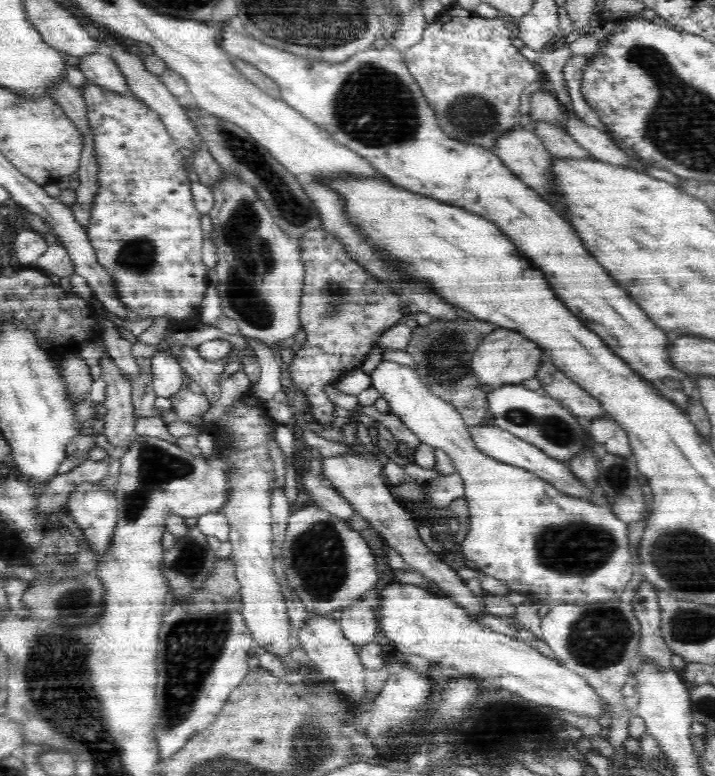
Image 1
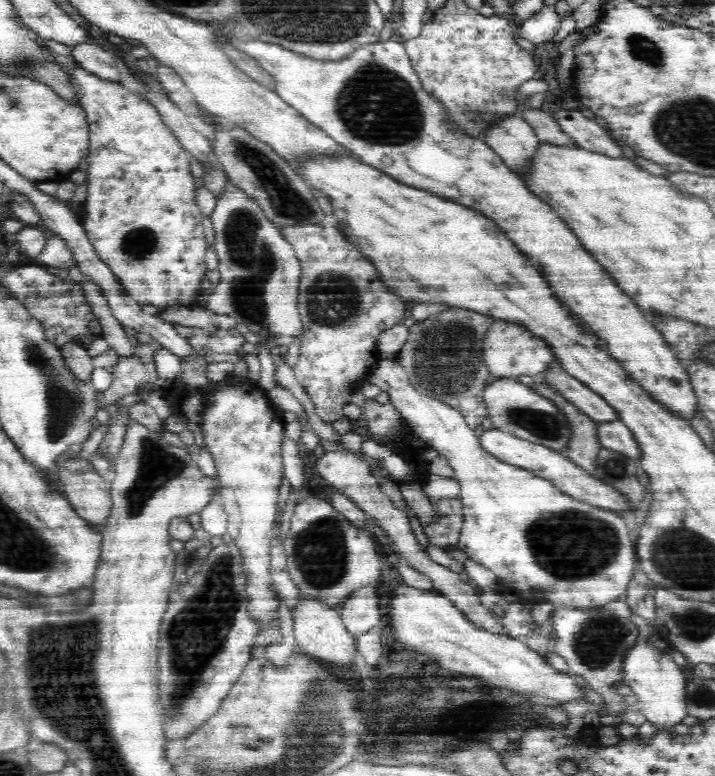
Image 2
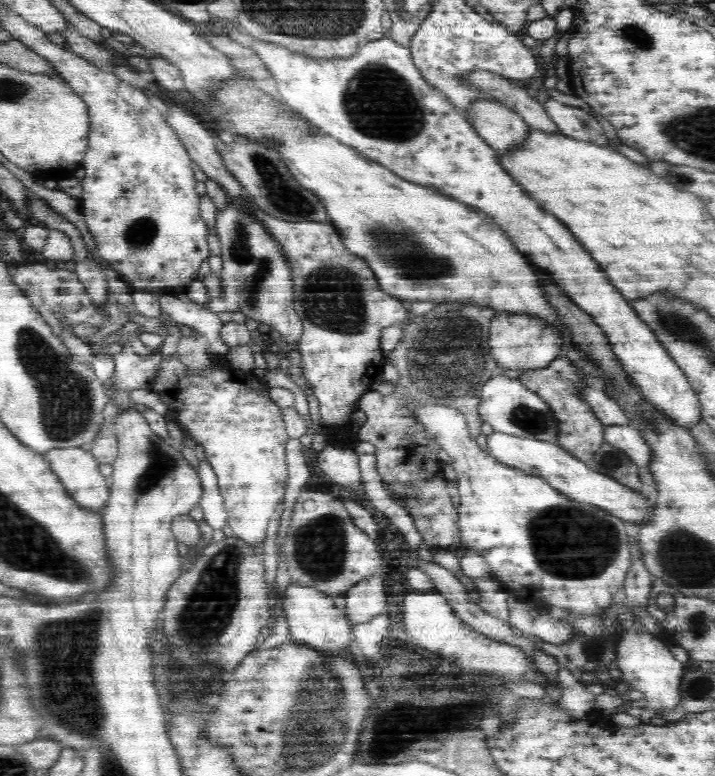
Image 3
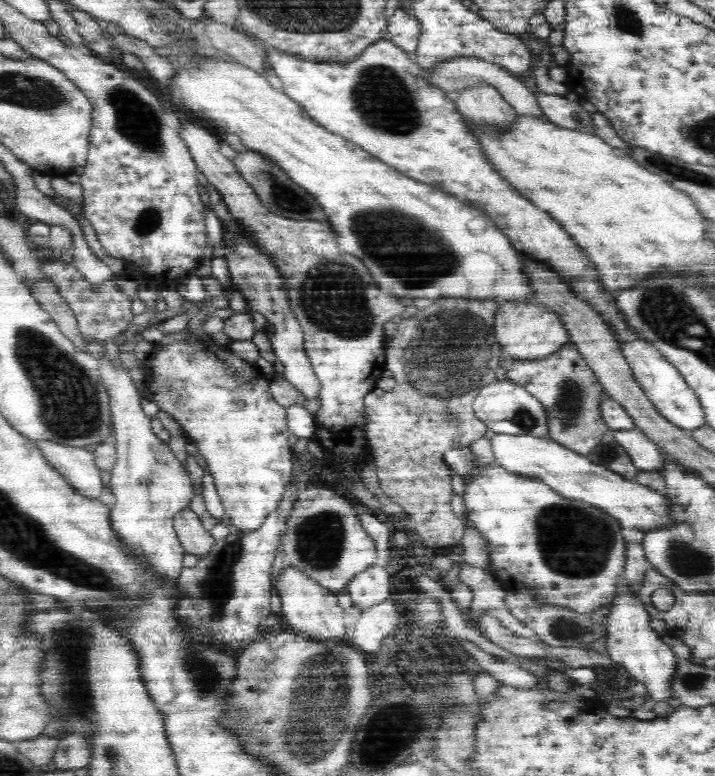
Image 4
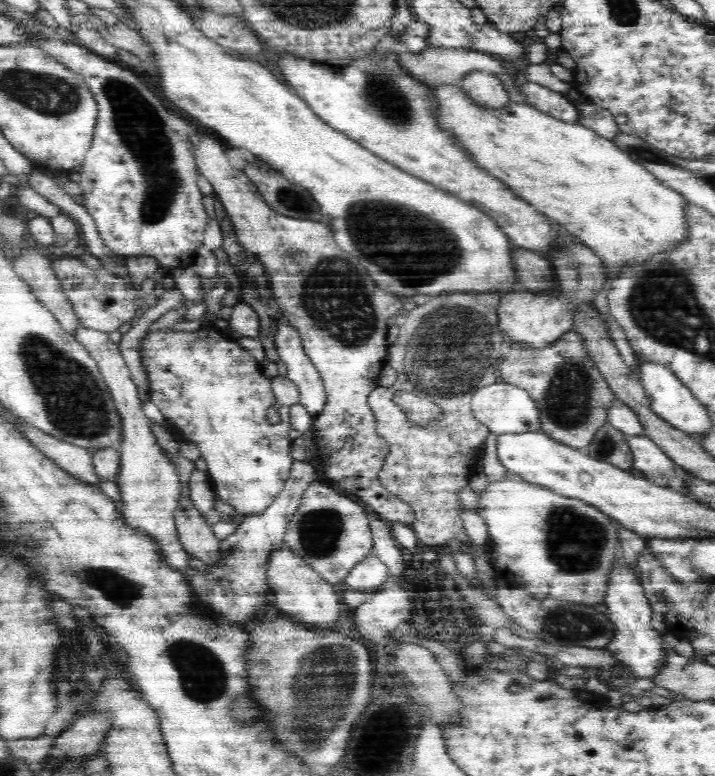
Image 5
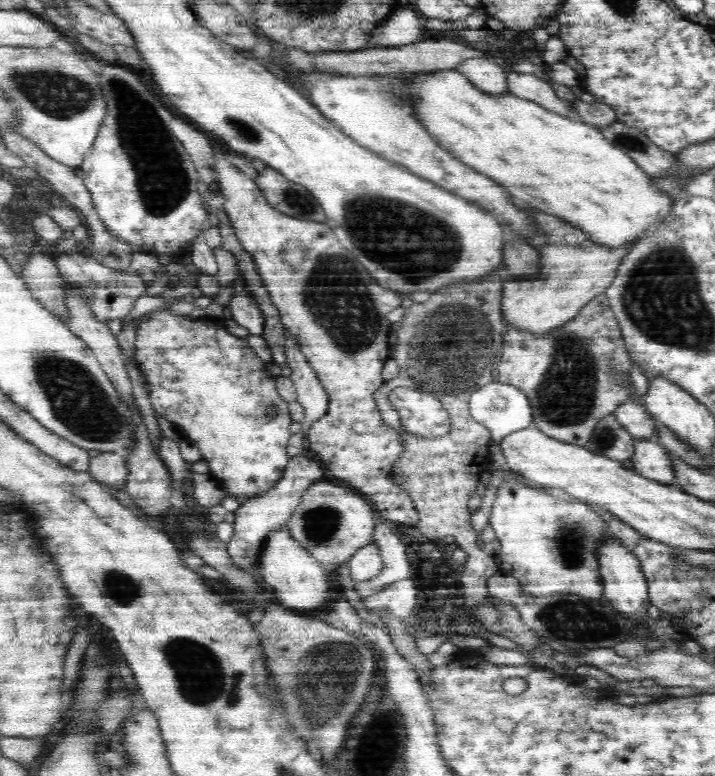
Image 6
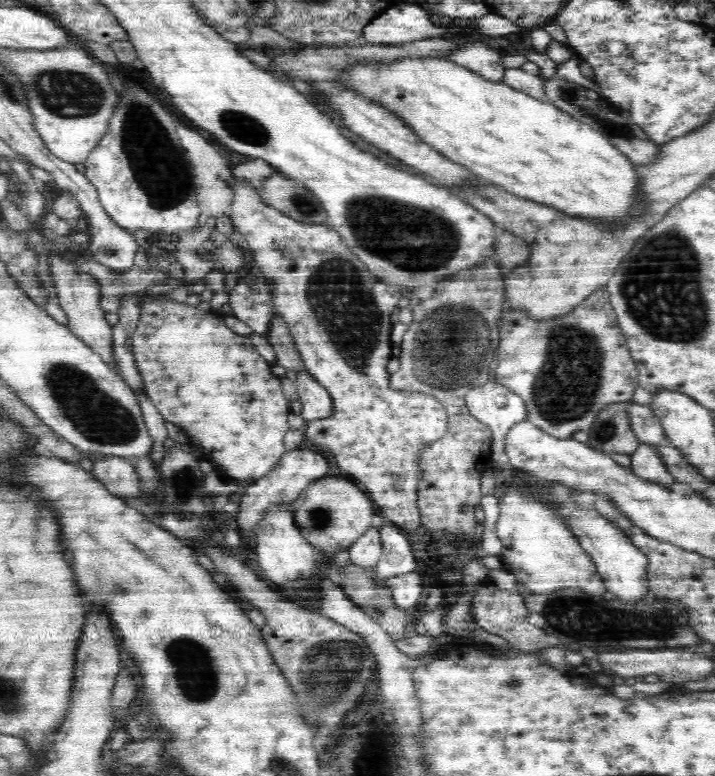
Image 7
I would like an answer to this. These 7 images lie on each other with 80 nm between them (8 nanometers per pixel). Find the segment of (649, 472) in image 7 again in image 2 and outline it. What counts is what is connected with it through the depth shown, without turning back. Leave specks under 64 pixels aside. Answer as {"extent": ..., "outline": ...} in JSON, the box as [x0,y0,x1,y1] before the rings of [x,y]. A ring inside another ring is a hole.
{"extent":[597,420,641,461],"outline":[[[621,420],[598,423],[597,439],[603,448],[625,454],[634,461],[641,457],[639,444],[632,431]]]}

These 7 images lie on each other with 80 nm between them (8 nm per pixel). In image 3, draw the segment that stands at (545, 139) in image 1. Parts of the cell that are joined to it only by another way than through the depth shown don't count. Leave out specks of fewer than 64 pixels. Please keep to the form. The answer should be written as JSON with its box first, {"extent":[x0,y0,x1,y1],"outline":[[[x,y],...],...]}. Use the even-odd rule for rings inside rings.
{"extent":[462,70,562,134],"outline":[[[485,70],[468,72],[466,76],[462,76],[462,79],[464,79],[464,83],[479,87],[479,90],[490,94],[498,102],[505,103],[506,106],[516,111],[526,121],[526,124],[534,130],[541,130],[548,134],[562,133],[544,109],[543,104],[530,97],[526,88],[518,85],[518,81],[506,80]]]}

